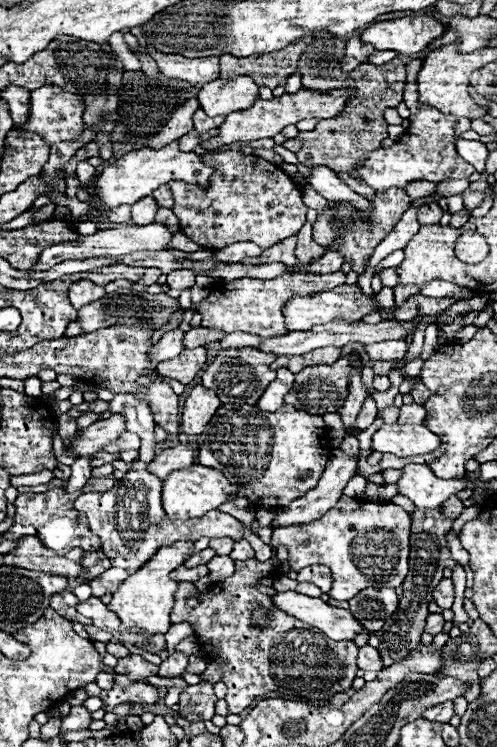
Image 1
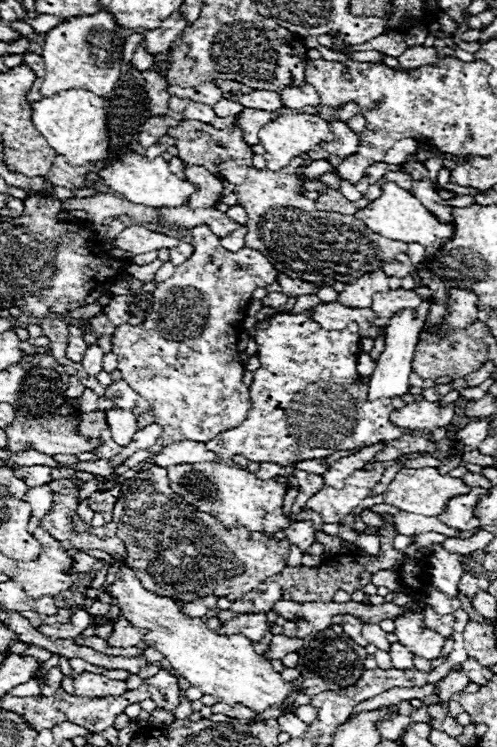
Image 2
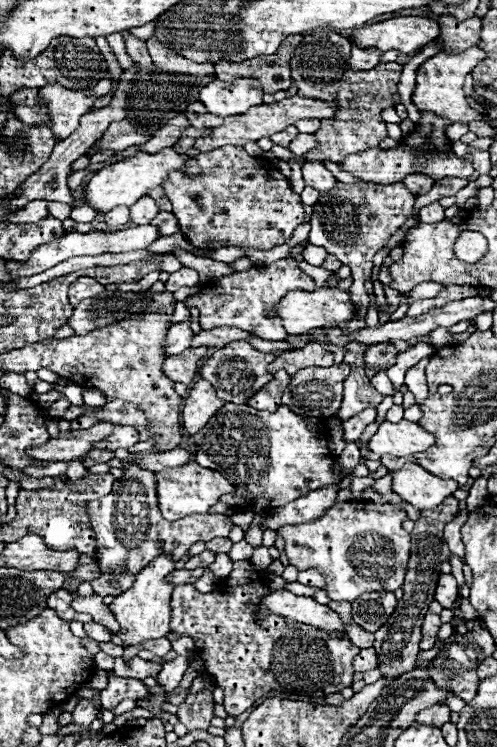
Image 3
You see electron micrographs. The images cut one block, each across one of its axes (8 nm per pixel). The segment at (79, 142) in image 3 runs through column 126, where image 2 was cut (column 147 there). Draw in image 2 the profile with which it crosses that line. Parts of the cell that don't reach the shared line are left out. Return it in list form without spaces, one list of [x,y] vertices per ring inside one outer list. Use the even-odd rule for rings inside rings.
[[[150,66],[148,70],[142,72],[144,80],[146,80],[146,90],[148,90],[148,98],[150,98],[150,116],[162,116],[168,112],[168,80],[158,74],[154,70],[154,66]]]

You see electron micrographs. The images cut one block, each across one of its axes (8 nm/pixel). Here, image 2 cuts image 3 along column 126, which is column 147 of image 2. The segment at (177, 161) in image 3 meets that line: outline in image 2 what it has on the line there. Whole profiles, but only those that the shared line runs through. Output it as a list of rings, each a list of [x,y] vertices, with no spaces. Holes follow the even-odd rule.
[[[136,152],[122,154],[118,160],[110,162],[106,168],[96,172],[102,178],[102,184],[116,192],[120,198],[126,198],[134,204],[144,204],[144,206],[182,206],[188,202],[188,196],[196,190],[190,182],[180,180],[176,174],[168,170],[168,162],[158,156],[154,160],[148,160],[146,156],[140,156]]]

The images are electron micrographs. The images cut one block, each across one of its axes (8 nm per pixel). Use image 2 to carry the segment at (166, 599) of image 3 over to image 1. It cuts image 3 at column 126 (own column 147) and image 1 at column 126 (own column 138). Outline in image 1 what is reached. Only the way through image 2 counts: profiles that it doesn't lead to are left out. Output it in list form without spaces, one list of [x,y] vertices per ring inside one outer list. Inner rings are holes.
[[[176,542],[172,546],[160,548],[136,574],[132,574],[112,596],[112,602],[108,608],[118,614],[122,628],[130,628],[136,632],[144,632],[148,636],[154,634],[166,634],[170,628],[170,610],[174,604],[174,592],[178,588],[176,580],[170,580],[170,572],[184,564],[188,558],[188,552],[192,548],[192,542]]]

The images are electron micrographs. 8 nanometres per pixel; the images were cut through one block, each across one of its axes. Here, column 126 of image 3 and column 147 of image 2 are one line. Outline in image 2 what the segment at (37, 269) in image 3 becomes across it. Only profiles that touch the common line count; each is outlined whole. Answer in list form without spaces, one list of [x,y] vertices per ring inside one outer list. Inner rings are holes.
[[[128,226],[124,228],[116,240],[114,246],[124,250],[124,252],[132,252],[132,254],[144,254],[150,250],[160,250],[160,248],[174,248],[178,246],[178,240],[160,232],[152,232],[144,226]]]

